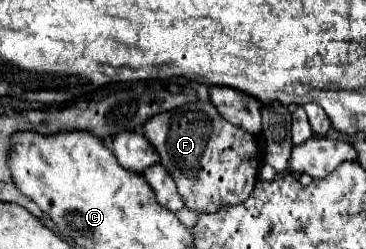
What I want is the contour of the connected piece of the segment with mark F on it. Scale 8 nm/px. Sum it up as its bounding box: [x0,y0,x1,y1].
[144,101,264,213]

